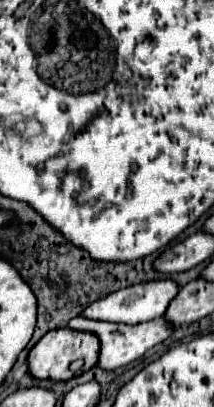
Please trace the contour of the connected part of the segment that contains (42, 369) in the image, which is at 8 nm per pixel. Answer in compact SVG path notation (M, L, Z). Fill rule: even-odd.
M70 327L48 331L36 347L30 351L30 373L38 379L54 379L54 381L68 381L74 375L82 375L84 371L92 369L98 361L100 341L94 333L88 331L74 331Z

